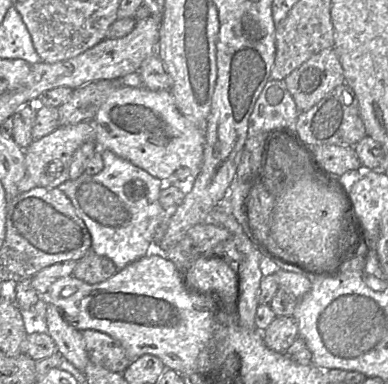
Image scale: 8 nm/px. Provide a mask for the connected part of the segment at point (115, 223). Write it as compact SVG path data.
M101 150L104 167L96 175L83 173L76 179L69 179L58 188L62 189L73 204L77 215L84 221L92 239L92 252L114 262L118 271L130 263L148 255L155 249L154 236L157 227L166 218L170 219L176 207L164 209L159 202L164 187L160 179L109 150Z

